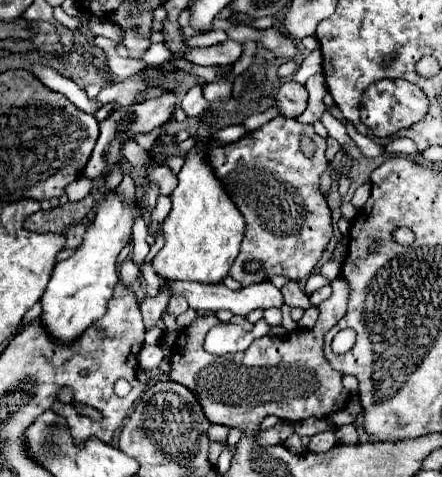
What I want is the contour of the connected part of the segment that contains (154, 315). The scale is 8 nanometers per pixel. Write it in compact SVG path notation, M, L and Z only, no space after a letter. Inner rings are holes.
M161 292L154 299L148 299L148 296L140 302L140 312L146 329L156 326L161 319L162 312L167 307L170 294Z

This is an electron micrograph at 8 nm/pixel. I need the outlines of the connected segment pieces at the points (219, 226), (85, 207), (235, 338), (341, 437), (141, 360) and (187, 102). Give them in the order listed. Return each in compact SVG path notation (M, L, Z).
M200 124L198 144L194 150L188 152L186 164L178 174L178 186L170 194L172 210L162 224L166 244L152 260L152 268L156 274L160 274L160 278L216 284L228 276L228 270L232 268L240 252L244 218L230 202L228 194L224 194L222 184L204 158L210 138L212 134L206 132L206 124Z
M86 196L78 202L66 202L64 206L58 206L50 212L38 210L24 222L24 228L30 232L64 232L68 226L82 222L82 218L86 218L92 208L94 198Z
M264 318L258 320L250 332L246 332L242 326L232 324L232 322L222 322L218 326L214 326L208 334L206 334L206 342L204 348L210 354L230 354L230 352L240 352L246 350L252 340L266 336L270 330L268 322Z
M354 424L340 426L340 428L336 430L336 442L338 442L338 444L358 444L358 432L356 432Z
M144 346L138 354L138 364L142 370L158 370L164 362L164 350L160 346Z
M204 85L192 86L186 94L184 94L184 98L182 98L182 102L180 102L180 106L184 108L184 112L186 112L186 116L188 118L206 116L208 112L210 112L210 104L203 97L203 87Z

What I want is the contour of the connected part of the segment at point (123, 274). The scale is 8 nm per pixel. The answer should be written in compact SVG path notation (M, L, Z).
M130 260L120 266L120 282L122 282L126 288L132 286L132 282L138 278L138 274L140 274L138 266L136 266L134 262L130 262Z

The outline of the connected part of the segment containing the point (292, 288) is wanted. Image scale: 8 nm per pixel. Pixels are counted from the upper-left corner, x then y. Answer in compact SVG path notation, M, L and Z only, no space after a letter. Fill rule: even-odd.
M290 280L288 284L284 284L282 286L282 296L284 296L284 302L288 304L288 306L300 306L300 308L310 308L310 298L300 290L300 286L298 286L298 282L294 282L294 280Z

